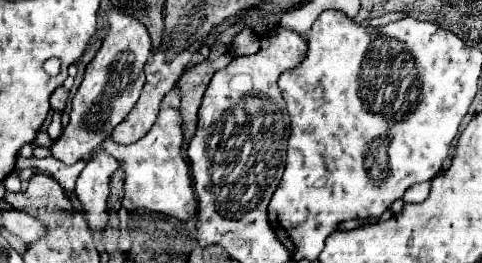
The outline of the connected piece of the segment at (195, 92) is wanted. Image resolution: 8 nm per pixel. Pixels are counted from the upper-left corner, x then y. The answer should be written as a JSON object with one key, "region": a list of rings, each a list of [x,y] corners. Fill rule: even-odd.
{"region":[[[221,55],[215,61],[201,61],[199,65],[187,67],[181,75],[181,79],[177,81],[177,89],[181,91],[181,119],[183,119],[183,133],[185,133],[185,141],[189,141],[189,137],[195,133],[197,127],[197,111],[201,105],[201,97],[213,77],[215,71],[223,69],[229,61],[233,59],[233,55]]]}

